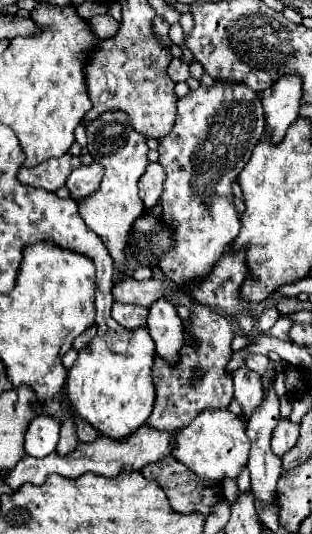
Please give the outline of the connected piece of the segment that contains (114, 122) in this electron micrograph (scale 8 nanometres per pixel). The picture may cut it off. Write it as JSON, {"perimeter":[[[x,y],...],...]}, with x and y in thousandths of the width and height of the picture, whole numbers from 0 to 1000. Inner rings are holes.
{"perimeter":[[[337,208],[337,215],[317,215],[279,234],[279,260],[285,287],[298,290],[304,305],[330,313],[330,339],[311,361],[247,376],[253,399],[272,410],[279,425],[330,448],[362,489],[394,489],[420,418],[458,399],[439,343],[465,313],[478,309],[471,257],[446,245],[426,245],[426,234],[401,223],[401,215],[388,215],[388,208]]]}

